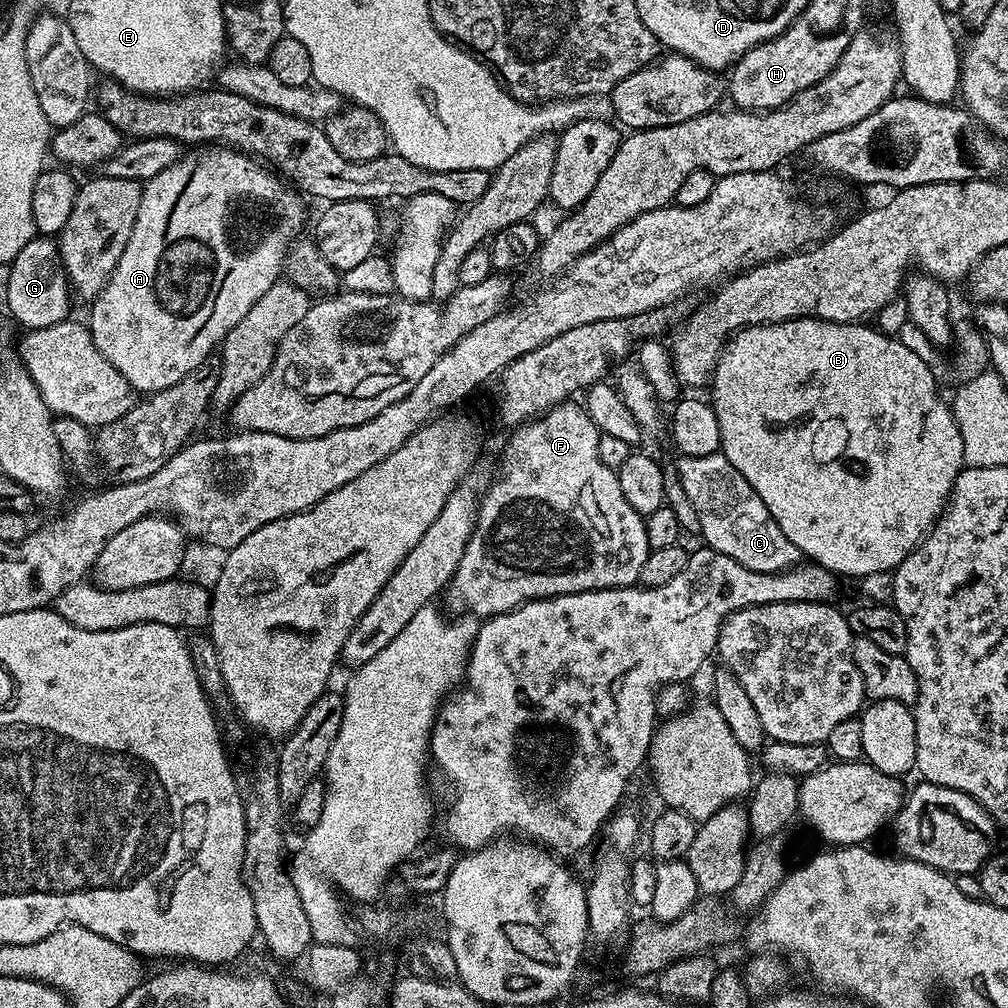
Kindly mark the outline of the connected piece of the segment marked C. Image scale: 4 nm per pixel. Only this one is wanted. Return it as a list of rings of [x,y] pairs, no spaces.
[[[723,453],[702,458],[683,456],[677,461],[680,484],[699,521],[707,547],[734,558],[756,573],[782,572],[801,561],[801,553],[786,538],[758,492]]]

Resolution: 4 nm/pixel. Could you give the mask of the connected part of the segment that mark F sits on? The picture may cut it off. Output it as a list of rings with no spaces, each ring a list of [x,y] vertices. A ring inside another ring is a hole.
[[[561,402],[557,404],[556,407],[549,408],[547,412],[519,425],[519,427],[513,431],[516,433],[514,433],[513,436],[509,438],[508,445],[506,445],[504,448],[504,465],[502,465],[500,468],[500,477],[498,477],[497,480],[489,486],[489,488],[487,485],[486,491],[479,497],[478,507],[476,509],[476,523],[474,525],[473,534],[471,538],[468,539],[468,545],[462,554],[462,560],[458,562],[456,572],[453,573],[450,581],[451,590],[453,589],[456,591],[457,598],[460,599],[461,602],[469,608],[466,609],[473,617],[487,618],[489,616],[497,616],[503,612],[512,612],[515,610],[515,608],[520,608],[523,604],[529,604],[531,600],[544,600],[548,596],[565,596],[566,594],[574,594],[575,592],[594,592],[597,588],[623,588],[625,586],[632,586],[635,585],[640,579],[640,571],[642,570],[642,566],[646,562],[646,558],[648,557],[648,553],[650,551],[648,547],[648,539],[646,538],[646,526],[644,525],[645,517],[640,516],[638,514],[638,510],[634,510],[634,506],[630,506],[630,502],[626,502],[626,494],[622,494],[622,486],[618,482],[616,472],[610,466],[606,466],[602,462],[602,458],[599,457],[598,442],[600,441],[602,435],[600,429],[597,428],[592,419],[588,417],[587,411],[585,411],[581,405],[579,408],[579,406],[576,404],[568,403],[569,402]]]

